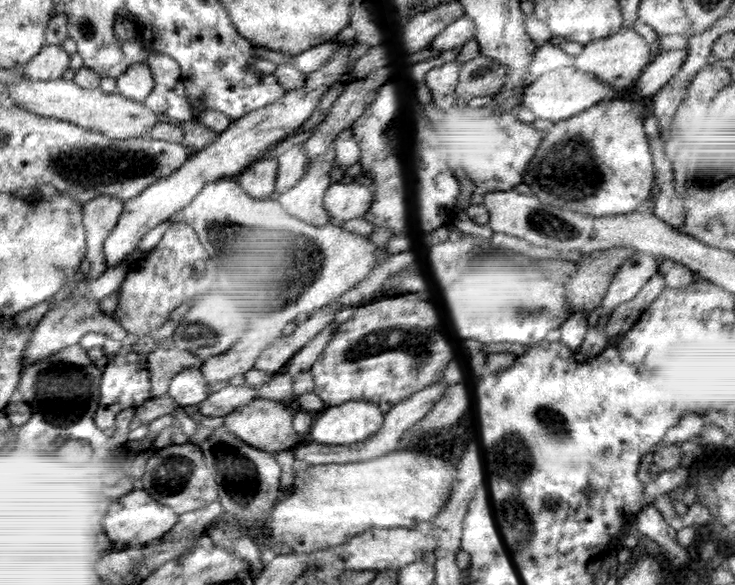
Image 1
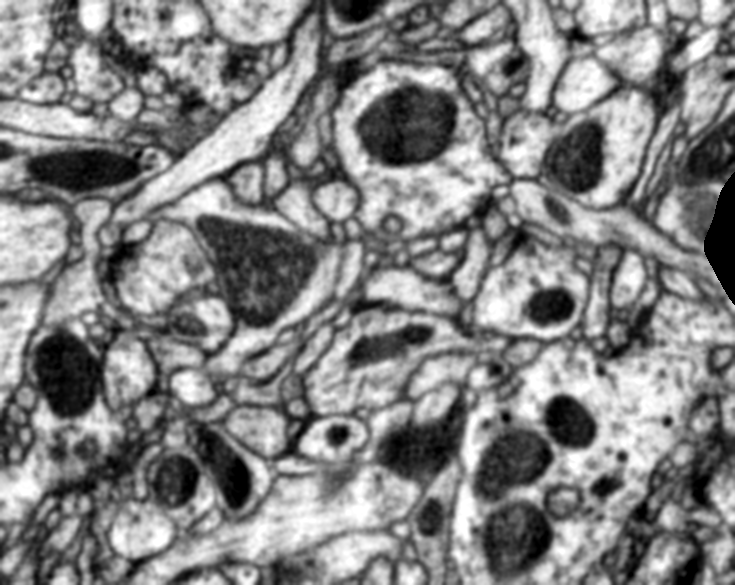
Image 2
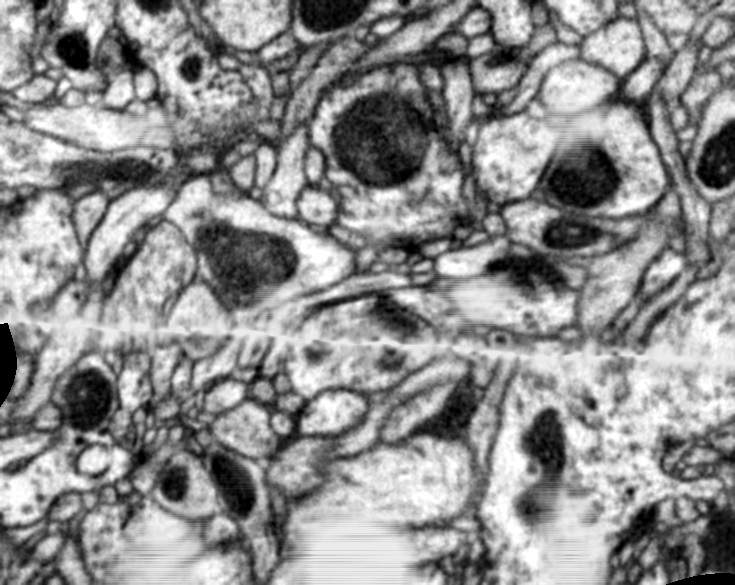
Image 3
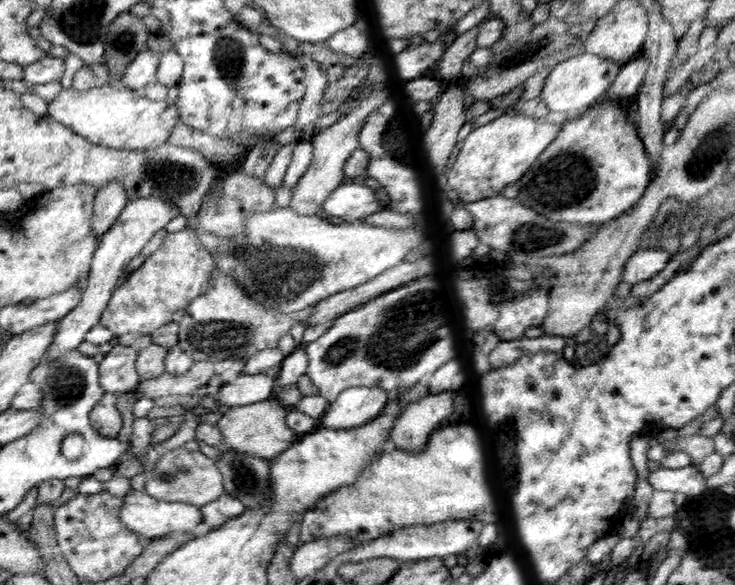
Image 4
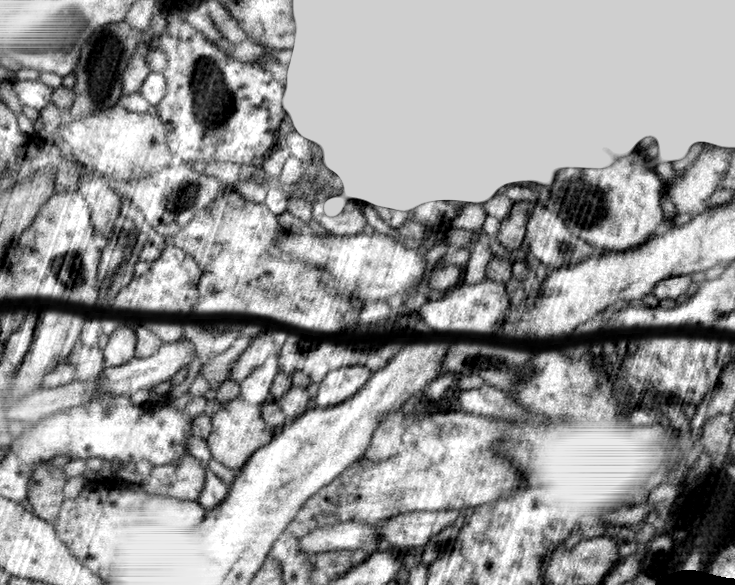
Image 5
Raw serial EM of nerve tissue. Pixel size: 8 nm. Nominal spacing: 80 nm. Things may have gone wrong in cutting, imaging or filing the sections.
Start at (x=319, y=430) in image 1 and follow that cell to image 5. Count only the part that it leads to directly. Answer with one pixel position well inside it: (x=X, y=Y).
(x=338, y=387)

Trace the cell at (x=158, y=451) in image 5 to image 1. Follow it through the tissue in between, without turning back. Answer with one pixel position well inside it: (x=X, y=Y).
(x=63, y=388)

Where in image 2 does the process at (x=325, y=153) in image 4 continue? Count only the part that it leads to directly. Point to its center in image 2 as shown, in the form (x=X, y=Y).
(x=295, y=202)

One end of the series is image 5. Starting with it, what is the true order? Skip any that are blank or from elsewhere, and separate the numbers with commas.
5, 4, 3, 1, 2

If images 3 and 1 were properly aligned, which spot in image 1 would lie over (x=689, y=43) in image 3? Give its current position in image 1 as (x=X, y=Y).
(x=696, y=47)

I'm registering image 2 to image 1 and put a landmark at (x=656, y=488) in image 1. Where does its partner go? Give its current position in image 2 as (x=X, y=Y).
(x=672, y=484)

